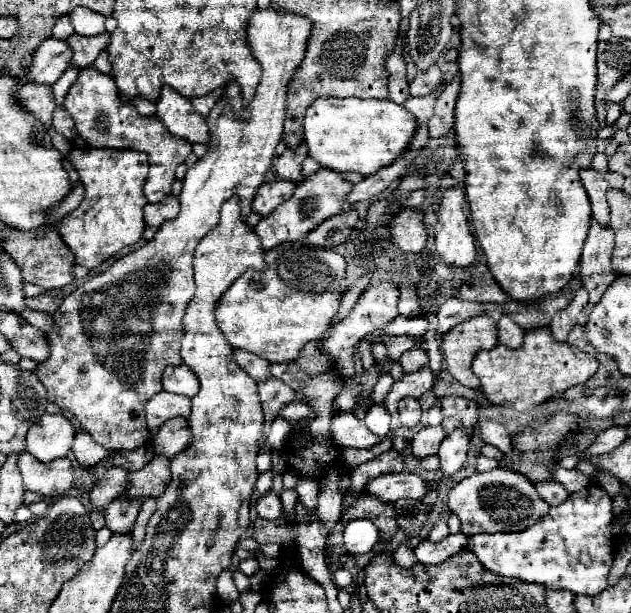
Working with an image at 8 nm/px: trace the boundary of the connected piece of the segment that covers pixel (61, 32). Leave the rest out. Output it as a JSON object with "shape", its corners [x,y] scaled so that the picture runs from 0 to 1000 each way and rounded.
{"shape":[[[97,28],[97,31],[87,38],[87,44],[84,44],[84,57],[81,57],[81,60],[103,67],[103,64],[109,64],[109,57],[116,57],[113,34],[109,34],[109,28]]]}

